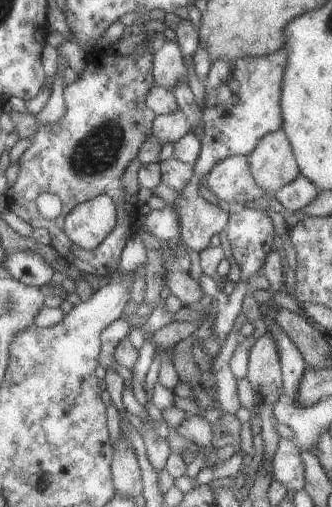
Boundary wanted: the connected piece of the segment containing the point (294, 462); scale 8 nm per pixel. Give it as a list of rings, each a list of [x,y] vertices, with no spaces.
[[[280,438],[272,455],[271,477],[286,491],[299,491],[304,487],[304,471],[299,447],[294,441]]]

